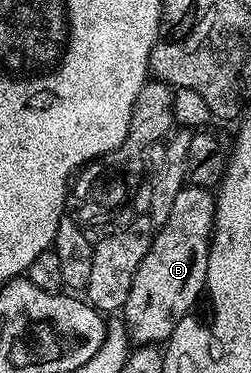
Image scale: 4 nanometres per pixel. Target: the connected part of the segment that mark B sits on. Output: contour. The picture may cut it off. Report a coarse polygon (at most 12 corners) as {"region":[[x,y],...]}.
{"region":[[185,185],[122,311],[164,344],[208,281],[211,189]]}

